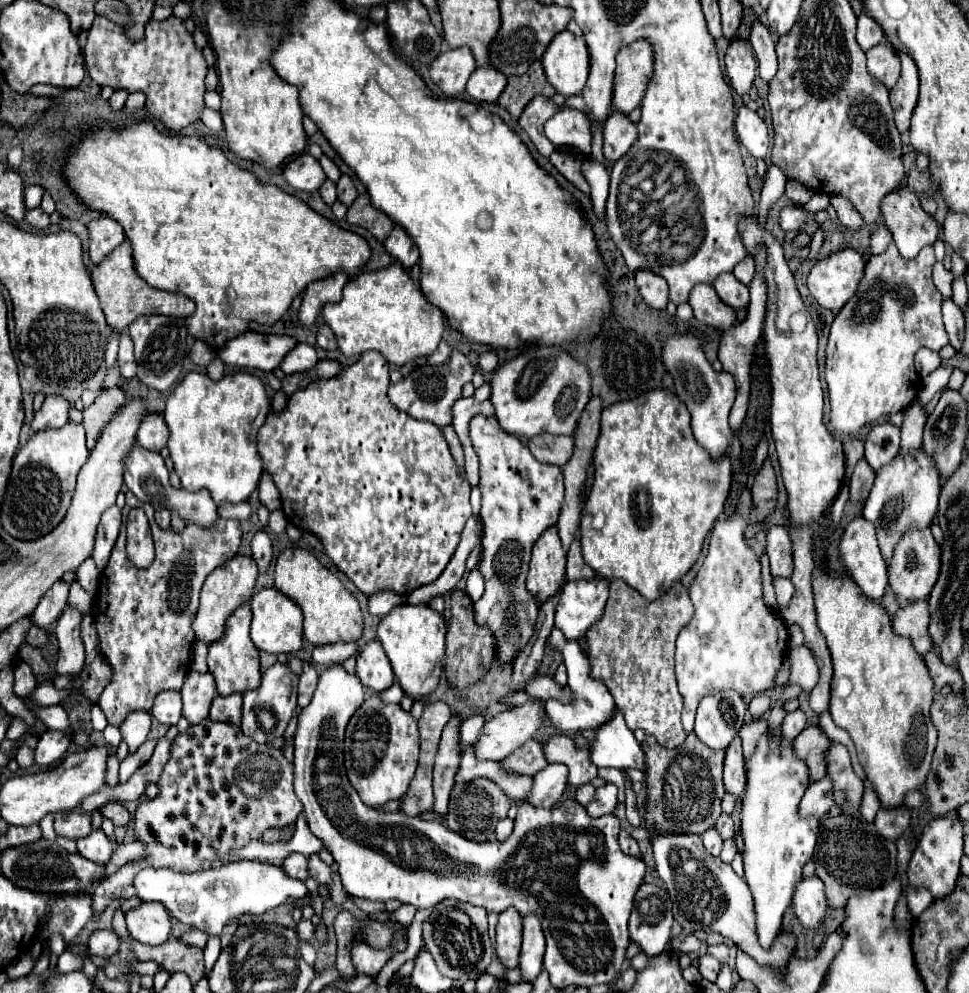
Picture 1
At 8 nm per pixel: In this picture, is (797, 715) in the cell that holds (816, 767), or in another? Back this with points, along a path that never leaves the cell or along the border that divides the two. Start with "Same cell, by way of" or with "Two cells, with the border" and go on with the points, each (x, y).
Two cells, with the border (791, 743), (794, 741), (794, 738), (798, 736), (798, 734), (800, 734), (802, 730), (804, 730), (804, 728), (807, 725)

